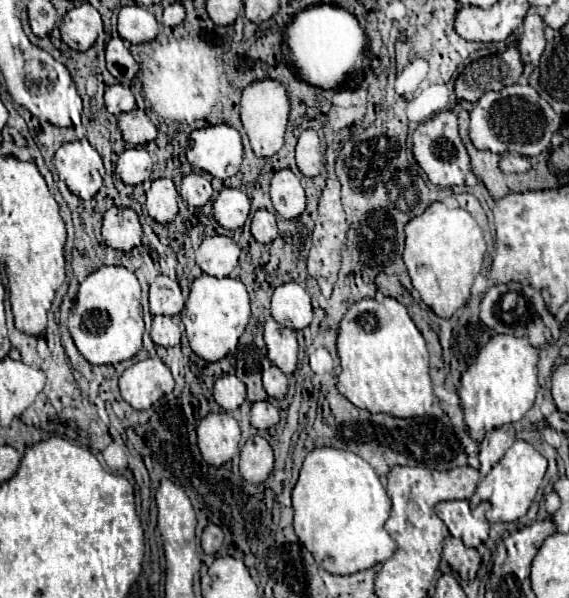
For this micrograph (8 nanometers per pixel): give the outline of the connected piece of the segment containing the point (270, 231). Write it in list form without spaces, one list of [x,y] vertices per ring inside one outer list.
[[[257,210],[251,220],[251,234],[259,244],[269,244],[277,238],[275,216],[267,210]]]

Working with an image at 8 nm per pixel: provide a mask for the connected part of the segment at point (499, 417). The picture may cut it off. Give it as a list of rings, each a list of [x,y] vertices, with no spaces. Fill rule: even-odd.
[[[497,334],[481,348],[475,362],[467,368],[467,372],[463,372],[459,386],[465,422],[477,442],[481,442],[489,430],[521,420],[533,406],[537,394],[537,362],[539,348],[535,348],[525,336],[517,338]]]

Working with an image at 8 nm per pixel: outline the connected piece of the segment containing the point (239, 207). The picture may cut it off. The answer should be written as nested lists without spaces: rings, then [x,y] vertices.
[[[225,188],[213,202],[213,214],[215,220],[227,228],[227,230],[239,230],[243,228],[247,216],[249,216],[249,198],[243,190]]]

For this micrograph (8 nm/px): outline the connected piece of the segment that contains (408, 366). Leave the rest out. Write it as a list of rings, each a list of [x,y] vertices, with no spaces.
[[[365,298],[355,302],[341,320],[337,352],[343,370],[339,374],[337,388],[357,408],[397,418],[433,414],[435,394],[429,378],[429,354],[425,340],[409,318],[407,308],[395,298],[383,298],[383,302]]]

